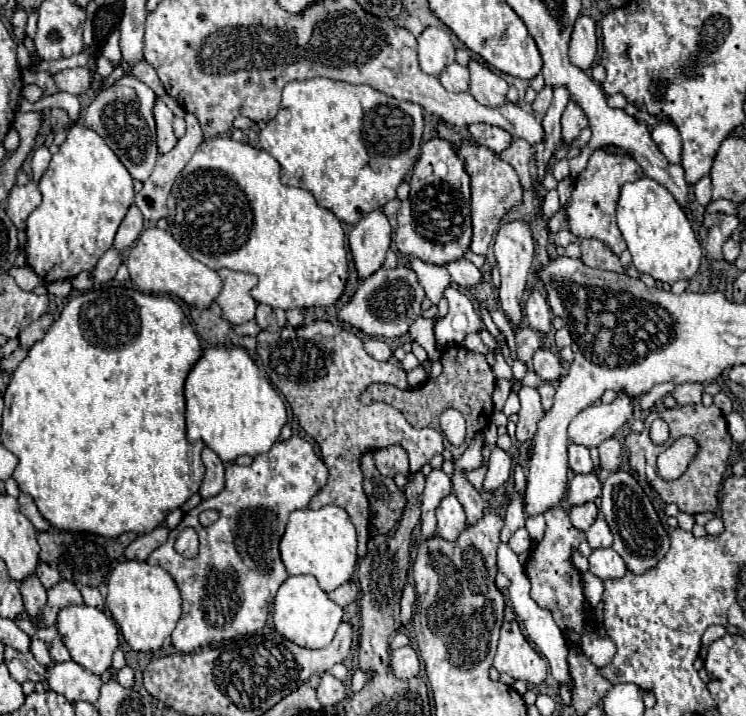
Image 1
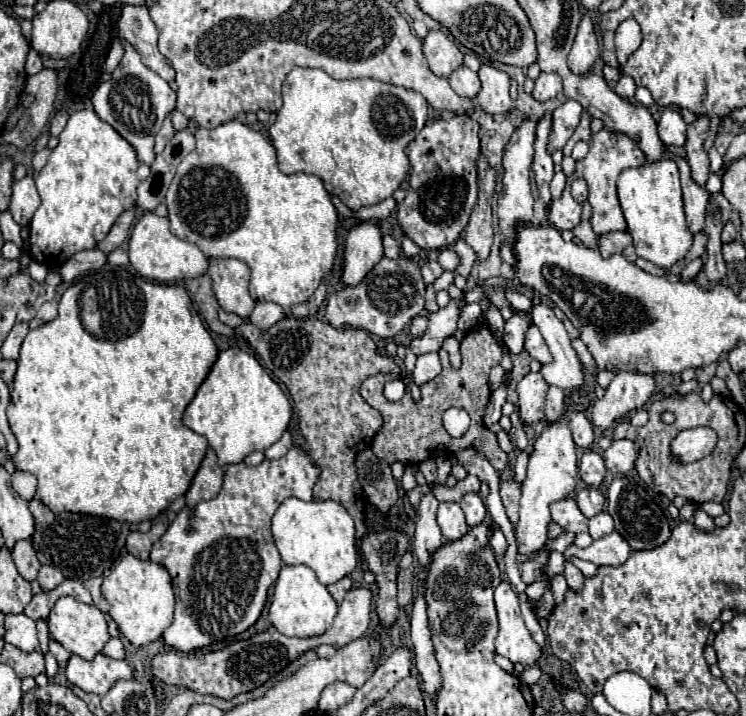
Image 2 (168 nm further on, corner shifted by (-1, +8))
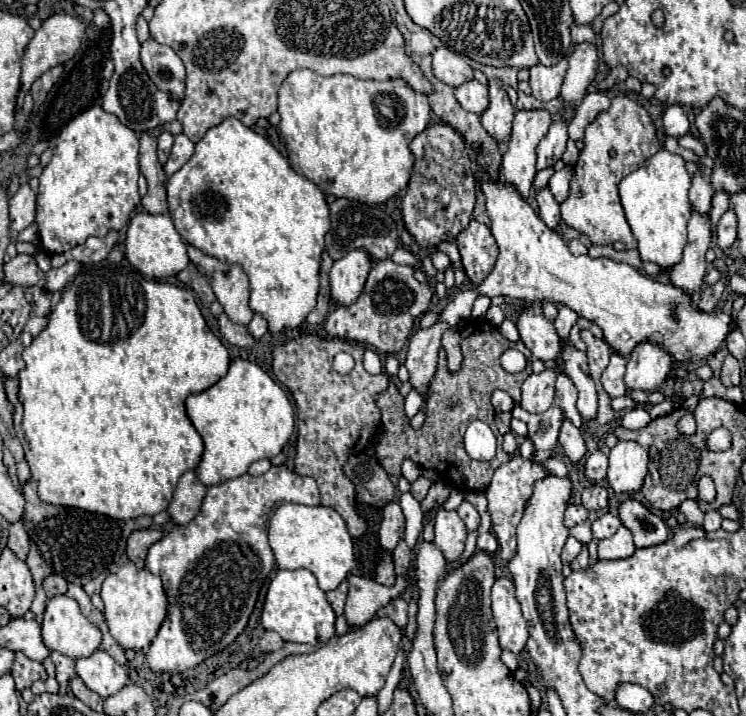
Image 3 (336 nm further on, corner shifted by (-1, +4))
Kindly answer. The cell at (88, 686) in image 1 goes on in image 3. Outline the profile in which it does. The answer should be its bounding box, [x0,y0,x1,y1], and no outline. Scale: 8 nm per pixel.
[76,649,130,699]

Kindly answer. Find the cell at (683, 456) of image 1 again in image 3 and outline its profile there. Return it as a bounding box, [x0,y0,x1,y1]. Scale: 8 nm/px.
[706,429,730,451]

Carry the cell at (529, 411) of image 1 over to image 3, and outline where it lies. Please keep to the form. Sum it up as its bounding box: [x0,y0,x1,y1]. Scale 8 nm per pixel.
[522,365,556,413]

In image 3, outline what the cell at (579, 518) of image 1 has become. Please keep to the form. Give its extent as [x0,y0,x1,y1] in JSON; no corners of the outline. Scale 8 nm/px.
[582,485,608,511]

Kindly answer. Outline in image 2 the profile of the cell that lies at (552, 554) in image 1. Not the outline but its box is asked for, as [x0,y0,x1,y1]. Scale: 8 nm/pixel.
[550,497,588,535]

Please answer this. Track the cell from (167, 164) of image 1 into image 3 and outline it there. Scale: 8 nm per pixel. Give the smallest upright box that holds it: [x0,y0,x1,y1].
[164,135,194,177]

